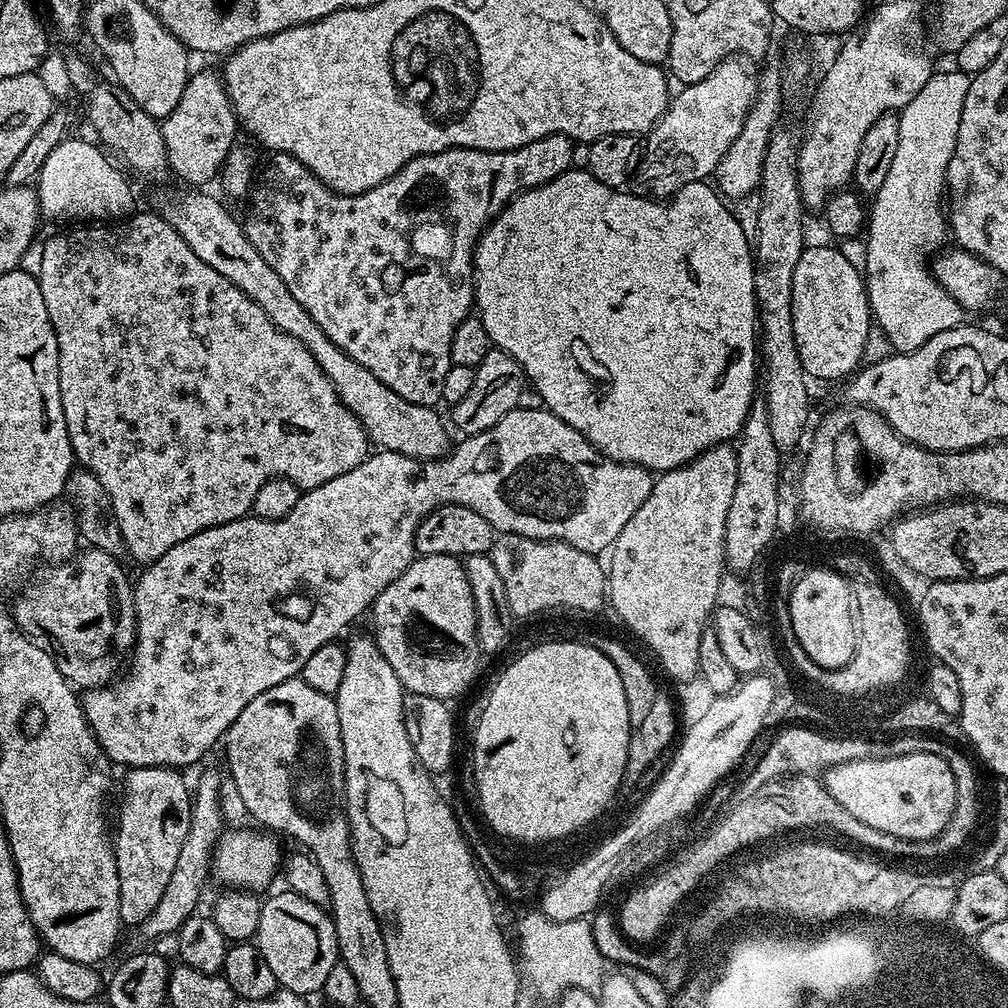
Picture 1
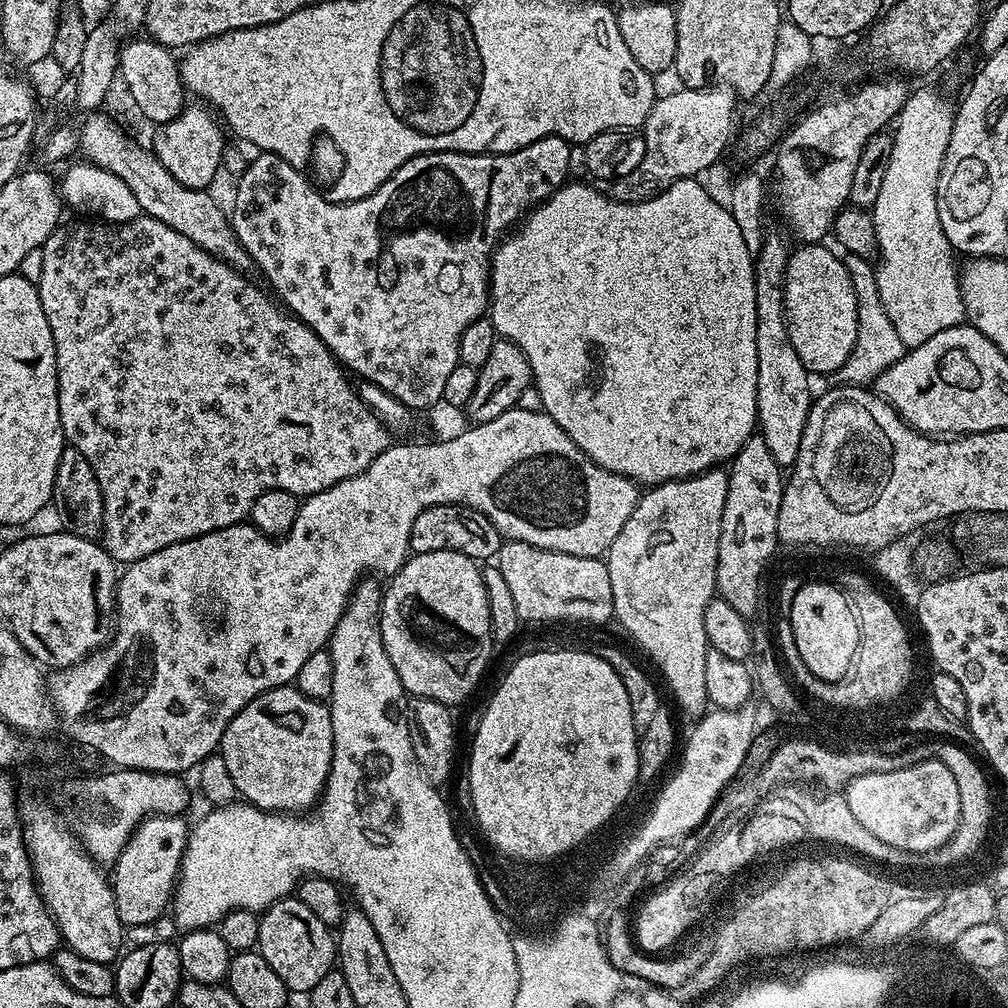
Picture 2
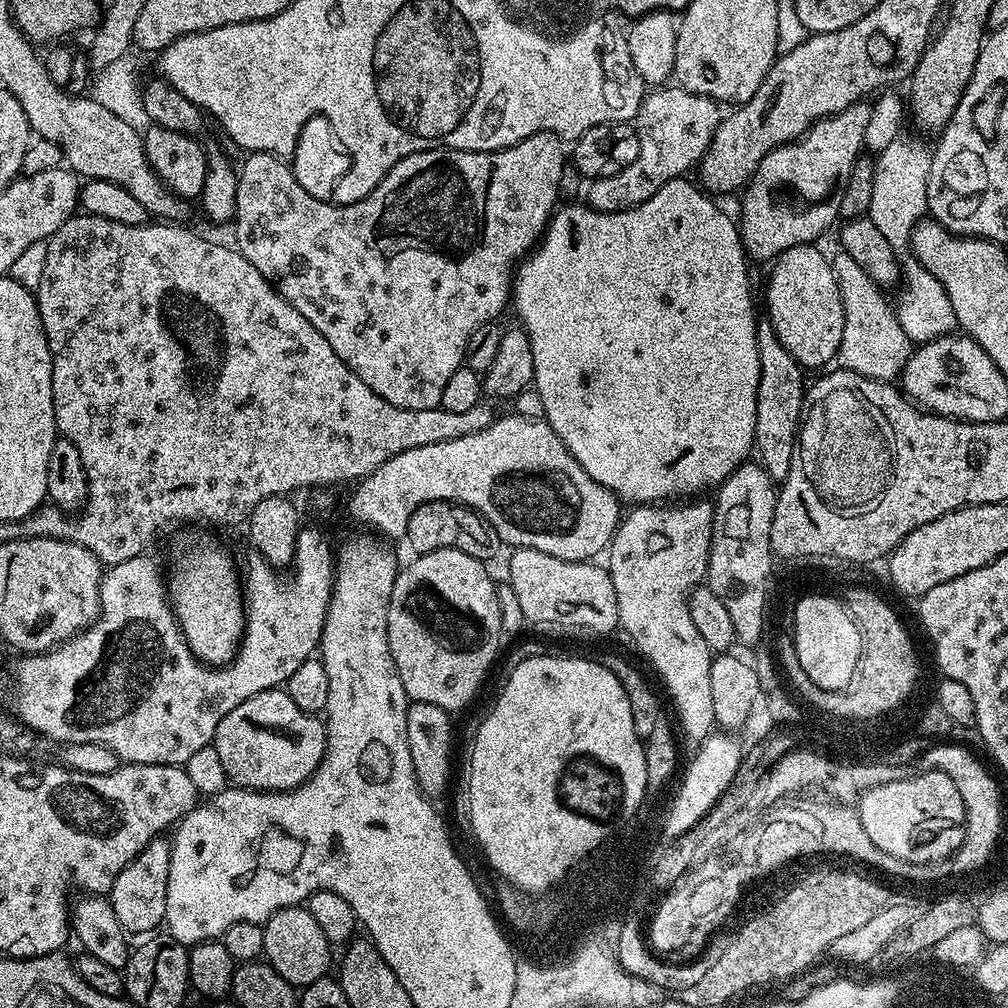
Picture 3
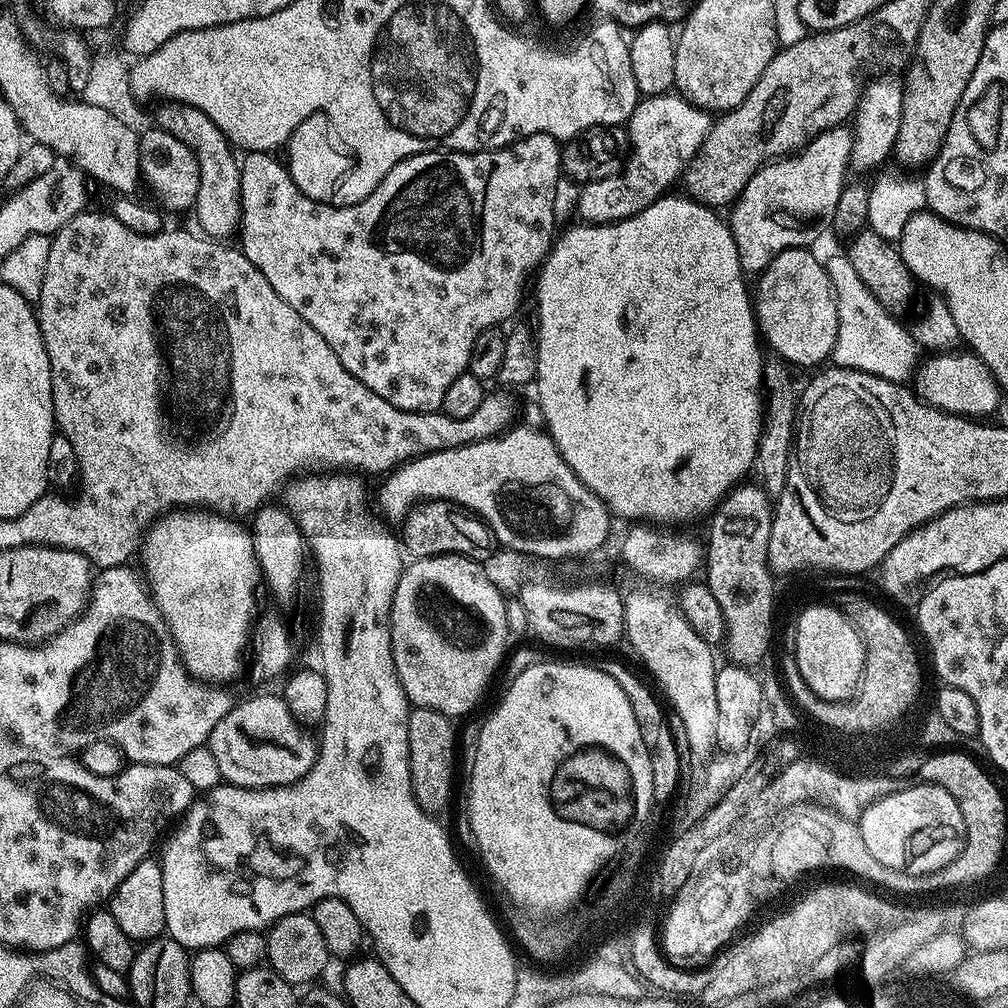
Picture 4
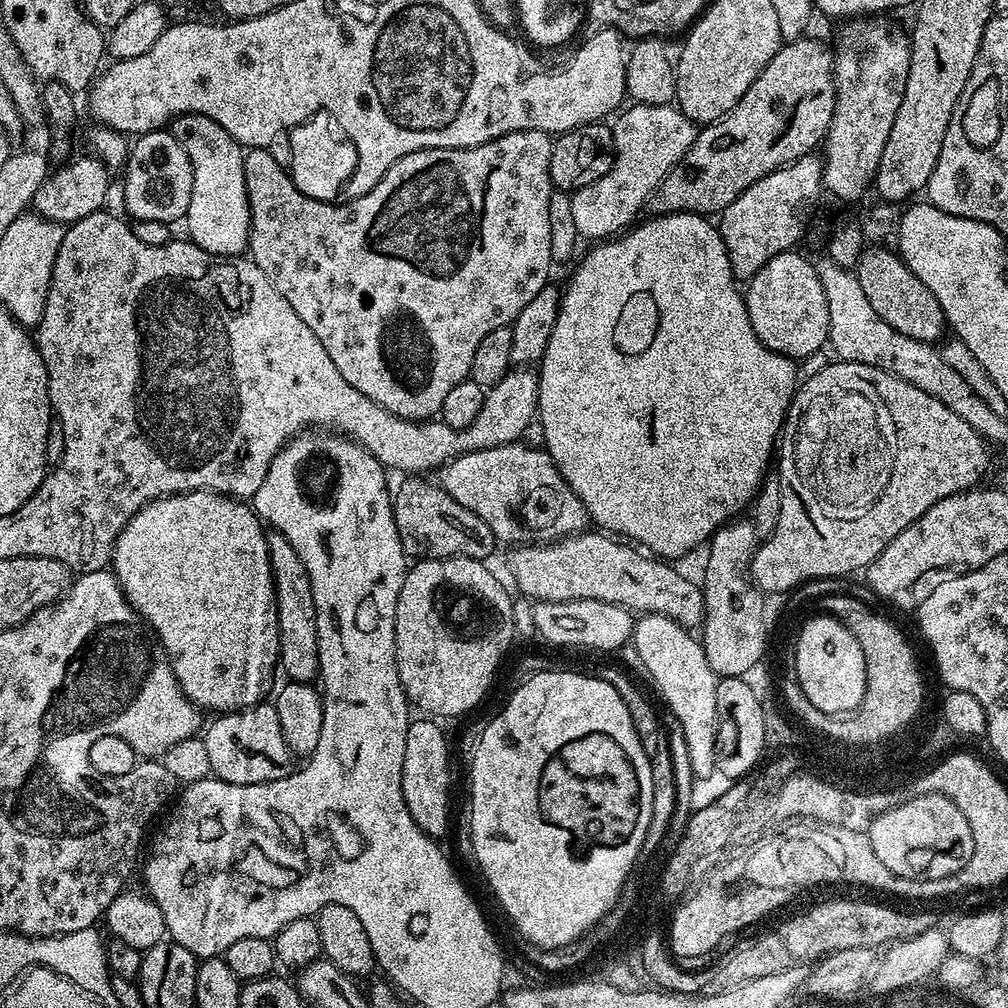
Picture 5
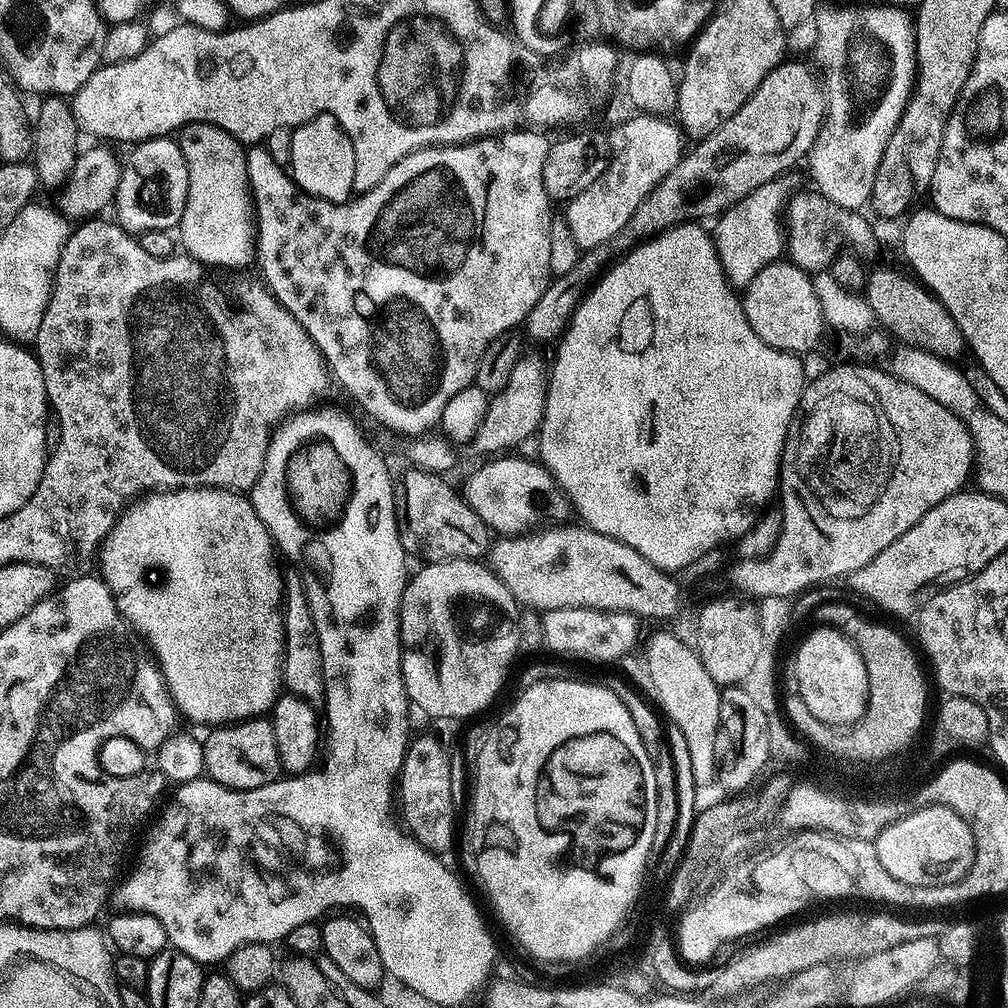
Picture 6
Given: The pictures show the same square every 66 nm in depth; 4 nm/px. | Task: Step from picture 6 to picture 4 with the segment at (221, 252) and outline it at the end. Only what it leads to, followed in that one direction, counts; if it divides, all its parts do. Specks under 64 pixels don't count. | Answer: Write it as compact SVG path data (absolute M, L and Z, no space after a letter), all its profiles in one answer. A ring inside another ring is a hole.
M164 102L159 105L160 109L154 112L154 120L157 125L163 127L164 131L174 134L178 142L190 146L194 158L200 167L200 185L196 195L194 213L196 220L200 223L199 231L209 238L228 238L228 236L237 231L241 223L240 215L240 160L237 157L228 156L234 152L234 146L198 110L189 104L177 104L175 102Z

